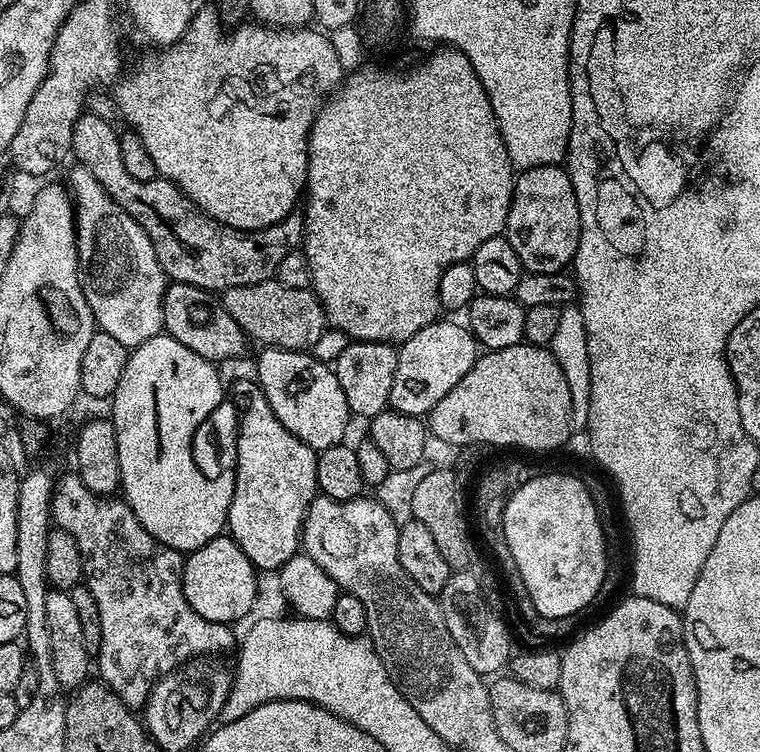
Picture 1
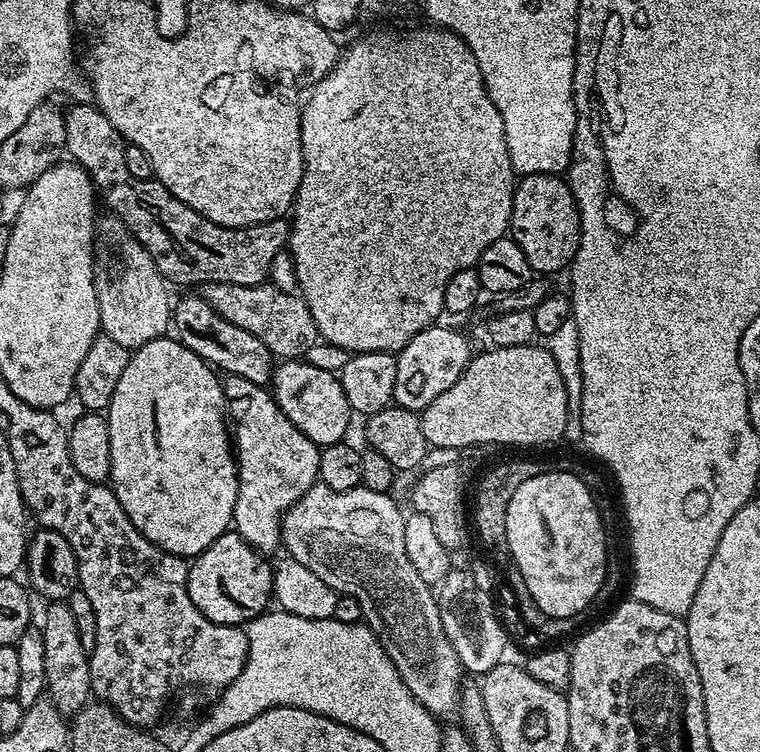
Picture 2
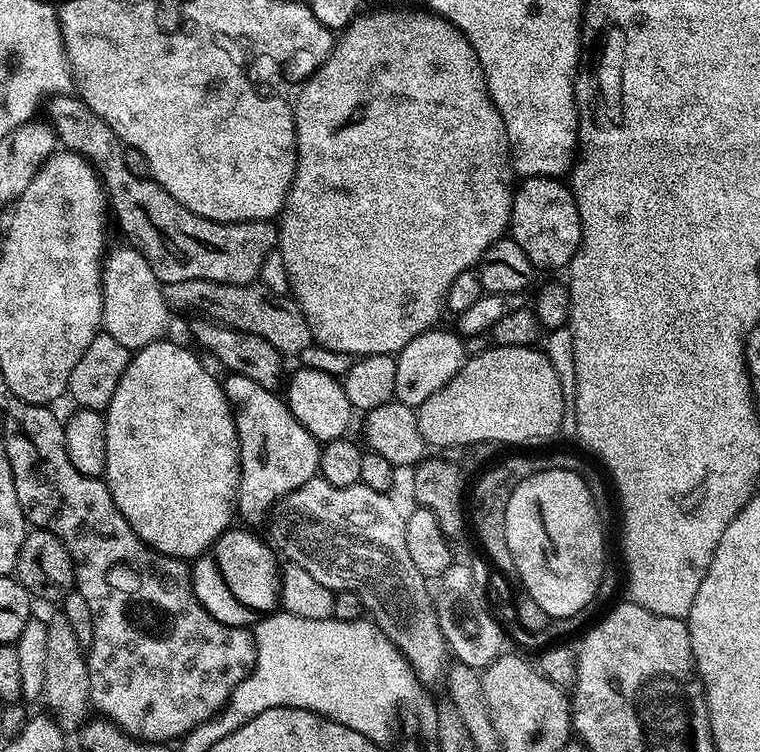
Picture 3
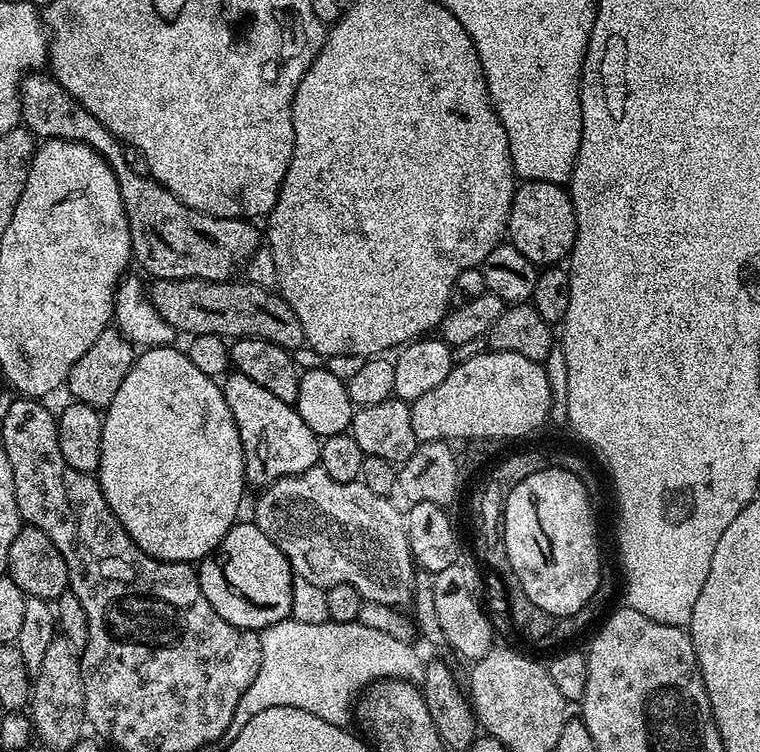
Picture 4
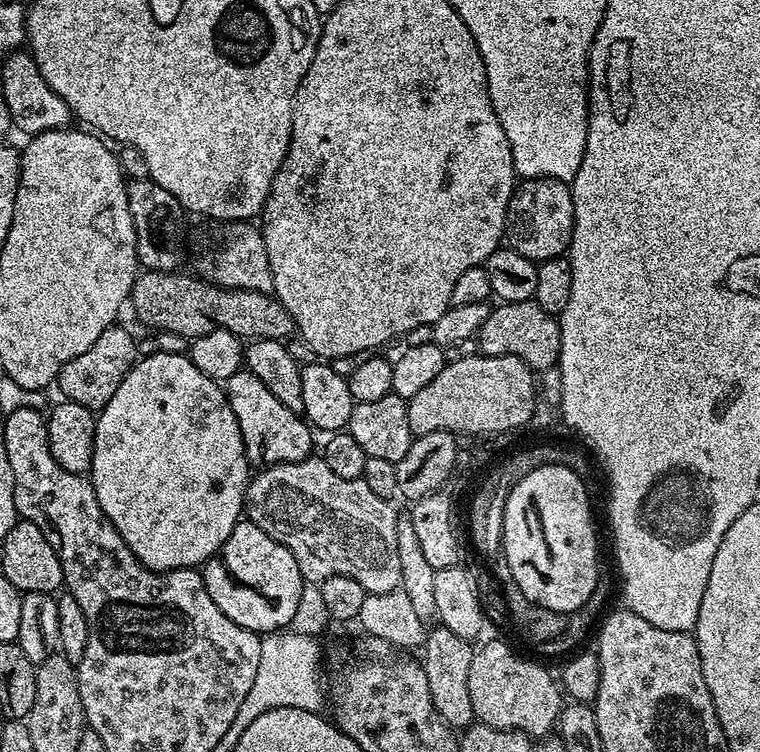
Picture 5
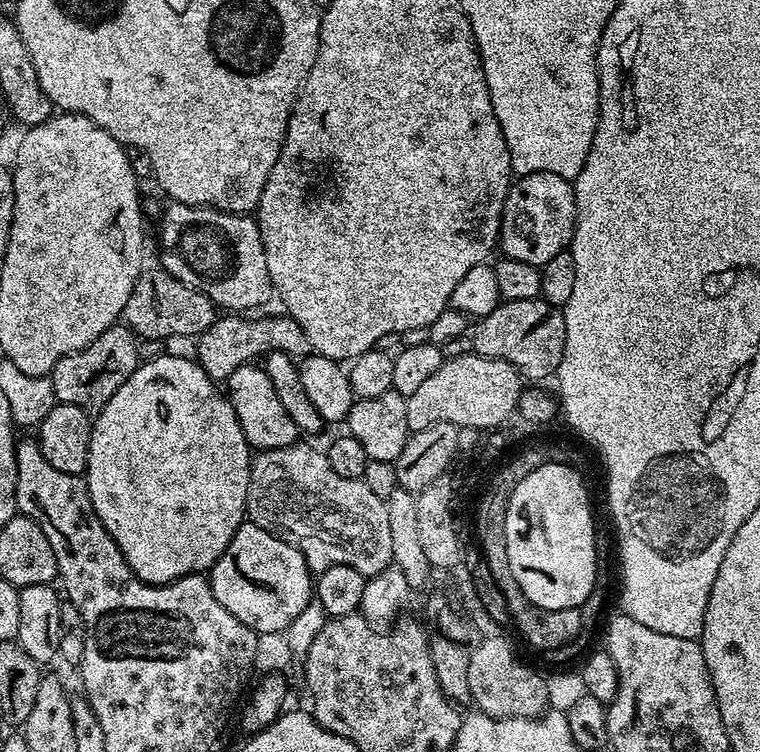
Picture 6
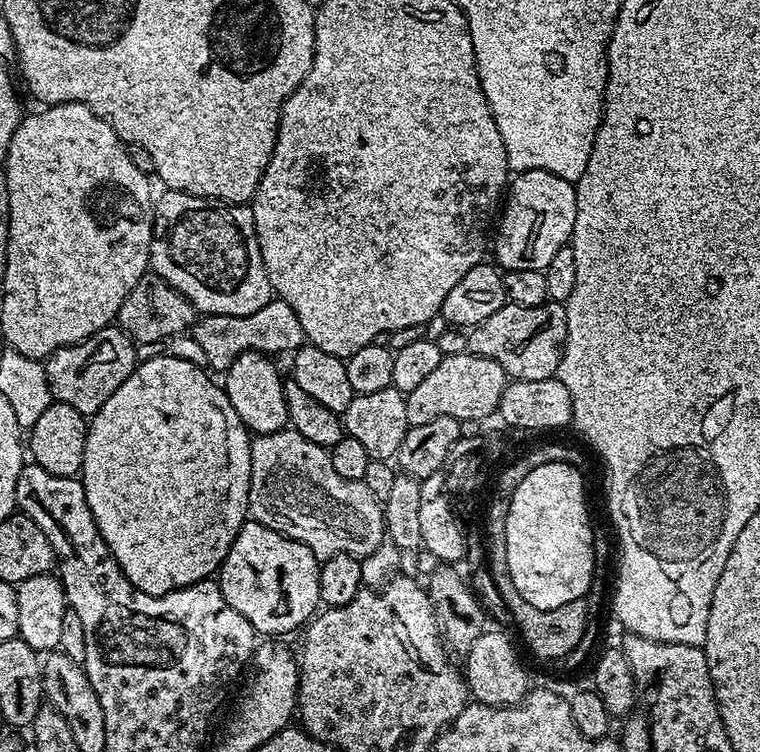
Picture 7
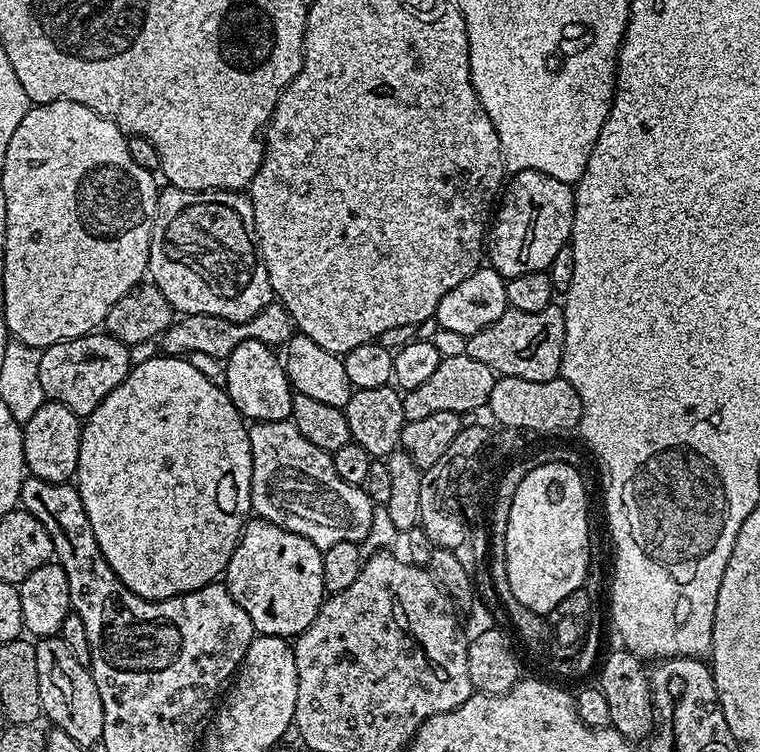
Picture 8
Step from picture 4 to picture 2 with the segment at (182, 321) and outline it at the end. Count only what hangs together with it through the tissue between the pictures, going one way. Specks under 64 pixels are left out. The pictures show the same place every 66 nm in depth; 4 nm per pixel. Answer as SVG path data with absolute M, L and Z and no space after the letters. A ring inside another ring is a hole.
M271 282L251 284L250 286L206 284L202 288L202 298L214 309L217 316L222 317L223 320L230 322L234 326L242 326L242 330L247 330L248 333L254 334L254 338L266 342L266 346L271 350L273 357L279 358L281 361L307 357L307 352L315 344L318 344L314 318L310 318L310 310L306 306L304 297L296 292L278 290Z

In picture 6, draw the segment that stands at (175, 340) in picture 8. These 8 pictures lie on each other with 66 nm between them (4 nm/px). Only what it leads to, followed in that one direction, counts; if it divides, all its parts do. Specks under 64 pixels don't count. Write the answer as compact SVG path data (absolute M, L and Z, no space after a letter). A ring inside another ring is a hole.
M240 314L221 315L198 338L200 367L212 380L226 382L230 374L238 370L238 366L251 364L257 358L267 356L269 352L284 352L297 362L313 355L310 338L306 338L306 330L302 330L302 326L298 326L298 322L294 322L292 316L279 315L260 316L257 320L244 320L248 318Z

